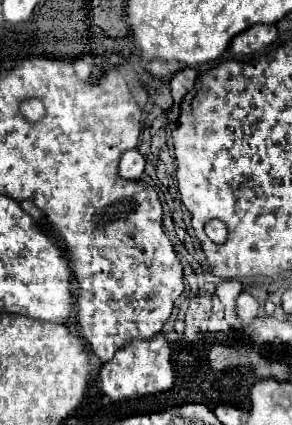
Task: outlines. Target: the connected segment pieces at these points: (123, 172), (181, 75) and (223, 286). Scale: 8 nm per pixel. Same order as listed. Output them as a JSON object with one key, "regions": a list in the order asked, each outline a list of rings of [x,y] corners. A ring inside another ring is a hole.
{"regions":[[[[136,149],[124,151],[122,153],[122,159],[118,163],[118,175],[122,179],[136,181],[136,179],[140,179],[140,175],[144,171],[144,165],[146,165],[146,161],[144,161],[144,157]]],[[[182,69],[182,71],[178,71],[178,73],[172,77],[172,81],[170,81],[170,89],[172,89],[174,103],[180,103],[182,97],[194,87],[196,77],[198,77],[196,69]]],[[[222,281],[222,283],[218,283],[218,287],[214,291],[218,295],[218,299],[226,307],[226,321],[228,321],[228,325],[234,327],[234,329],[236,329],[236,317],[234,317],[234,299],[230,297],[230,291],[240,291],[240,289],[242,289],[240,281]]]]}

